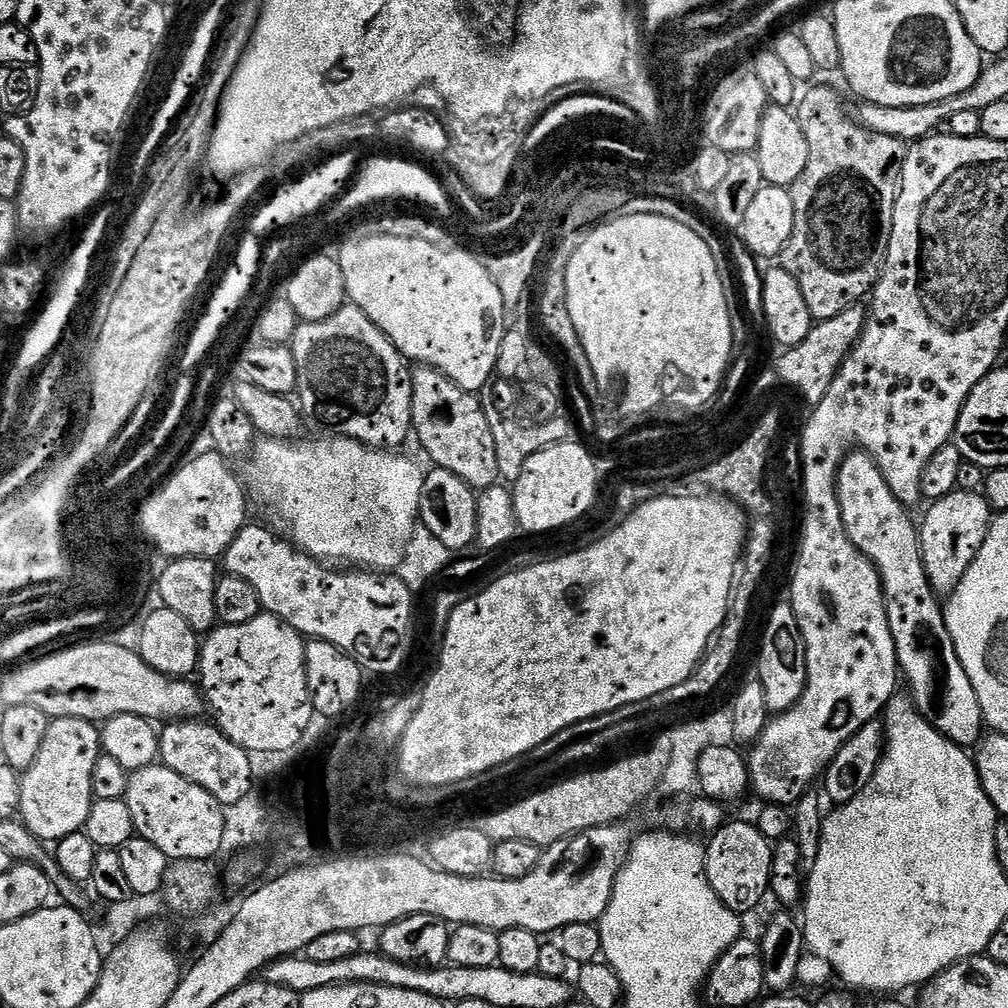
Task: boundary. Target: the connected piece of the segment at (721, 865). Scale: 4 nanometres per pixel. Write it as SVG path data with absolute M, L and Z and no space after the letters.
M744 820L725 822L711 833L704 853L704 873L714 894L731 912L741 914L752 910L767 897L772 883L773 841L767 840L756 829L755 823Z

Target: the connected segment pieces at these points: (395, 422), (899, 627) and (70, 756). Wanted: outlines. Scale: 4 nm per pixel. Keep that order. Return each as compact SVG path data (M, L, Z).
M350 302L345 303L343 308L339 308L328 320L305 320L297 323L296 333L292 335L290 347L294 354L294 362L298 366L298 382L296 383L296 392L299 407L302 409L305 417L313 416L316 420L321 420L331 431L338 436L348 436L351 440L362 442L368 448L378 448L381 450L399 449L399 444L404 444L413 435L412 431L412 372L410 371L409 361L405 360L403 354L397 350L390 342L390 338L386 338L386 334L382 334L382 330L378 330L378 326L374 322L370 322L370 318L366 318L366 314L362 314L362 310L358 310Z
M853 450L845 456L840 464L840 472L836 475L836 497L850 542L854 542L857 550L876 567L880 583L884 585L884 605L890 622L890 634L896 643L896 662L903 679L904 676L908 679L908 688L912 691L910 699L916 711L950 742L965 750L975 749L986 732L982 706L978 702L978 694L974 694L974 686L970 686L970 677L966 675L966 670L962 670L958 650L946 626L941 601L936 601L938 593L924 569L917 521L912 521L908 513L911 511L902 502L898 502L882 470L867 452Z
M71 716L49 723L42 750L38 750L38 758L34 758L20 782L18 816L37 840L59 842L83 829L90 818L94 768L101 755L100 728L93 721Z

